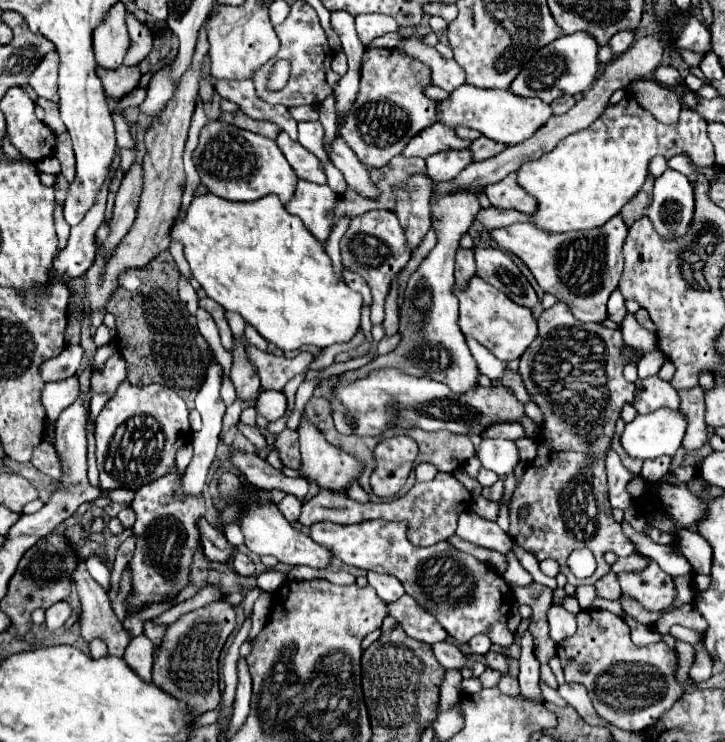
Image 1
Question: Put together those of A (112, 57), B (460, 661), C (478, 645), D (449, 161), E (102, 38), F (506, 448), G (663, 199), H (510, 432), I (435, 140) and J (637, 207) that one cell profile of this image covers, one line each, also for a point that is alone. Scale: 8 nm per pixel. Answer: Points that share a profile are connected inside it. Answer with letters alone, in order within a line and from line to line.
A E
B
C
D
F
G
H
I
J

